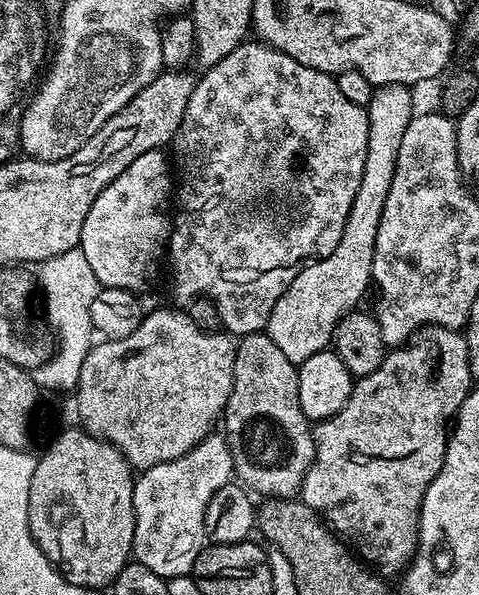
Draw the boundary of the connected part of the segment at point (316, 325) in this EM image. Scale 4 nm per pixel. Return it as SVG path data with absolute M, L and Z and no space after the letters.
M392 83L373 90L371 101L366 108L368 112L366 162L363 166L362 181L358 185L358 193L354 193L350 213L346 217L342 241L338 241L334 253L301 266L295 272L297 275L287 280L288 292L278 297L278 305L274 305L270 313L266 334L294 364L302 364L306 361L306 357L314 357L314 353L329 350L340 318L349 311L357 310L359 303L356 302L367 293L368 287L370 291L374 245L378 237L382 209L386 209L390 181L394 181L394 169L402 136L416 109L410 91L411 88L407 84L400 83Z

